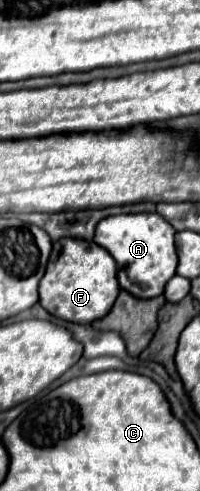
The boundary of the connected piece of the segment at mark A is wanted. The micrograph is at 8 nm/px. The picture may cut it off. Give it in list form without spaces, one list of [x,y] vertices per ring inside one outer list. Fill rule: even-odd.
[[[157,213],[105,217],[95,231],[95,243],[105,247],[117,261],[117,279],[121,289],[139,299],[161,295],[165,283],[177,273],[175,229]]]

